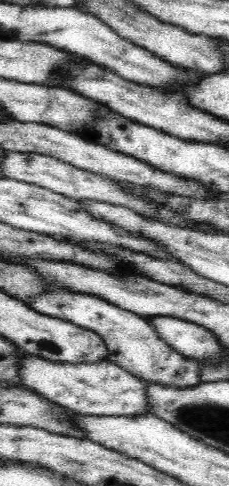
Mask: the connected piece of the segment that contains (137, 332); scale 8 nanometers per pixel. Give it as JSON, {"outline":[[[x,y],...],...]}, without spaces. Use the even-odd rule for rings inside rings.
{"outline":[[[57,292],[35,296],[28,306],[43,315],[57,317],[98,333],[107,345],[111,355],[109,360],[144,382],[181,389],[195,388],[203,382],[198,363],[175,352],[158,336],[148,319],[121,309],[103,298],[90,294]]]}

